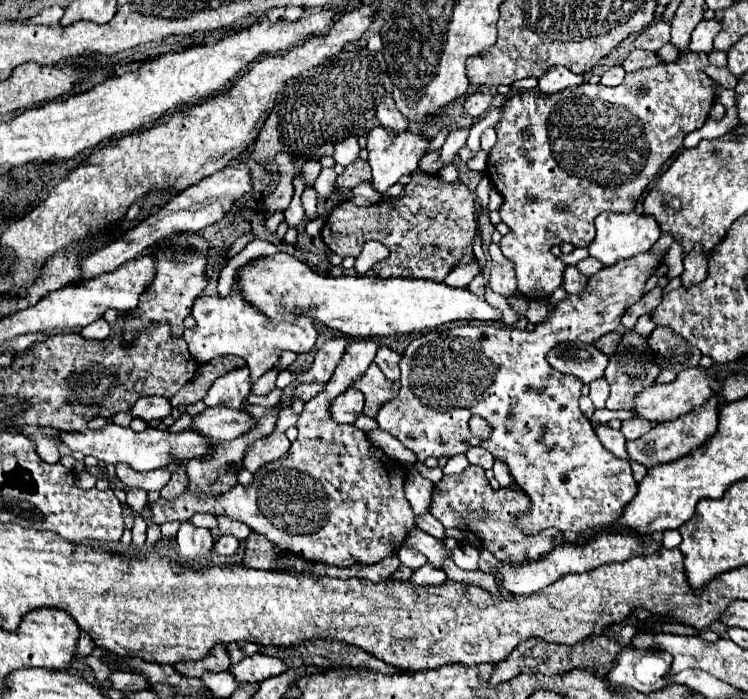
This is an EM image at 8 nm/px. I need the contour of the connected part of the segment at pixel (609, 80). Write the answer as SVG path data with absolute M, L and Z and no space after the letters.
M614 66L608 72L604 72L602 78L600 78L600 84L604 84L604 86L618 86L618 84L622 84L622 68Z

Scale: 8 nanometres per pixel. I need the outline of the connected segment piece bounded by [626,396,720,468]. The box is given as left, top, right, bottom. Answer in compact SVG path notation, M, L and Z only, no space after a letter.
M712 396L706 404L702 406L696 406L692 412L668 422L668 424L658 424L654 426L648 434L644 434L642 438L636 438L636 440L630 440L626 442L626 452L628 456L646 466L646 468L652 468L656 464L664 464L664 462L672 462L672 460L678 460L686 454L690 454L694 448L702 446L714 432L716 432L716 426L718 426L718 398Z

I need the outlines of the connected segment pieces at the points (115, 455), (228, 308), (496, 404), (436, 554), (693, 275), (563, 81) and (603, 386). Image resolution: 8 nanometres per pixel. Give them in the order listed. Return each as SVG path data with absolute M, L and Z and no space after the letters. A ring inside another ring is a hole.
M106 424L100 430L82 430L82 432L60 432L60 442L66 444L70 450L78 450L86 456L94 456L106 464L128 464L134 470L146 472L170 464L180 464L184 460L194 460L194 458L210 458L210 448L212 442L206 440L202 434L196 430L188 428L178 434L172 434L168 430L158 430L158 428L148 428L144 432L134 432L130 428L120 428L116 424Z
M232 286L228 296L200 296L192 306L192 318L198 326L196 330L186 330L184 340L196 362L206 364L224 354L242 356L250 370L252 386L254 378L260 378L264 372L272 370L284 350L302 354L310 352L316 344L316 328L310 318L296 318L294 322L270 322L270 318L258 314L258 310L250 310L250 306L242 302L242 294L238 294L236 286Z
M646 252L638 254L638 258L618 262L618 266L602 268L598 274L588 278L582 294L572 294L558 302L548 318L536 324L532 332L508 326L500 328L494 324L466 324L418 336L402 354L402 388L394 400L386 402L386 406L378 410L378 428L390 432L408 450L412 450L418 462L424 462L428 456L452 458L456 454L466 454L472 446L482 446L492 456L502 458L508 464L514 482L528 494L532 504L518 516L518 524L526 536L540 534L546 528L558 528L564 534L568 532L578 536L612 526L622 516L624 506L636 496L630 462L616 458L600 444L592 422L578 408L580 390L584 386L582 380L554 370L546 362L546 354L560 342L594 342L596 338L616 330L622 314L644 296L648 278L662 262L664 256ZM472 414L480 414L494 428L488 440L478 440L470 432L468 420Z
M418 528L410 530L410 534L406 536L404 544L408 544L410 548L426 554L428 562L434 564L436 568L442 568L442 560L448 556L448 550L446 550L446 546L444 546L442 540L436 540L430 534L426 534L426 532L418 530Z
M698 246L686 254L684 258L684 272L682 272L682 286L690 288L698 282L702 282L708 274L708 260L710 260L710 254L702 254L702 250L698 250Z
M554 66L550 72L546 72L544 76L538 78L538 88L540 92L544 94L554 94L554 92L560 92L564 88L570 88L570 86L578 86L584 82L584 76L582 74L574 74L570 70L566 70L564 66Z
M605 378L595 380L589 387L590 392L588 396L590 396L590 400L594 402L594 406L596 406L596 408L604 408L606 398L608 398L610 394L610 387Z

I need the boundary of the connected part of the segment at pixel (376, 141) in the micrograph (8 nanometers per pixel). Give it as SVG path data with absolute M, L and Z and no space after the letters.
M384 126L374 128L368 134L368 146L366 146L368 148L368 164L372 168L372 186L384 194L392 184L398 182L400 176L412 174L418 168L418 160L424 156L424 152L428 152L428 146L430 146L430 140L412 130L394 134L394 132L386 130Z

